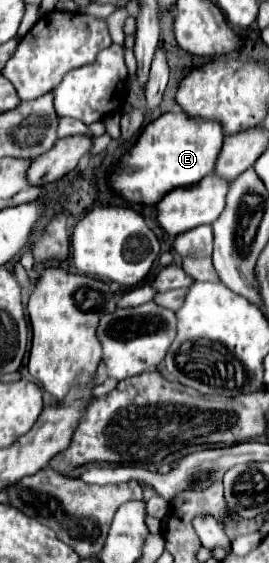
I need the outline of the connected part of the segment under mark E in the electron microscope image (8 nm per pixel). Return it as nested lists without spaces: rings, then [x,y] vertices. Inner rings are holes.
[[[167,112],[161,114],[157,120],[153,120],[151,124],[145,126],[145,130],[141,132],[139,140],[135,142],[135,146],[121,158],[119,166],[113,170],[109,184],[129,202],[139,202],[139,204],[157,204],[167,192],[171,192],[173,188],[179,186],[191,186],[199,180],[203,180],[207,174],[211,174],[215,170],[219,152],[223,148],[223,126],[217,120],[203,120],[203,118],[193,118],[185,112]]]

